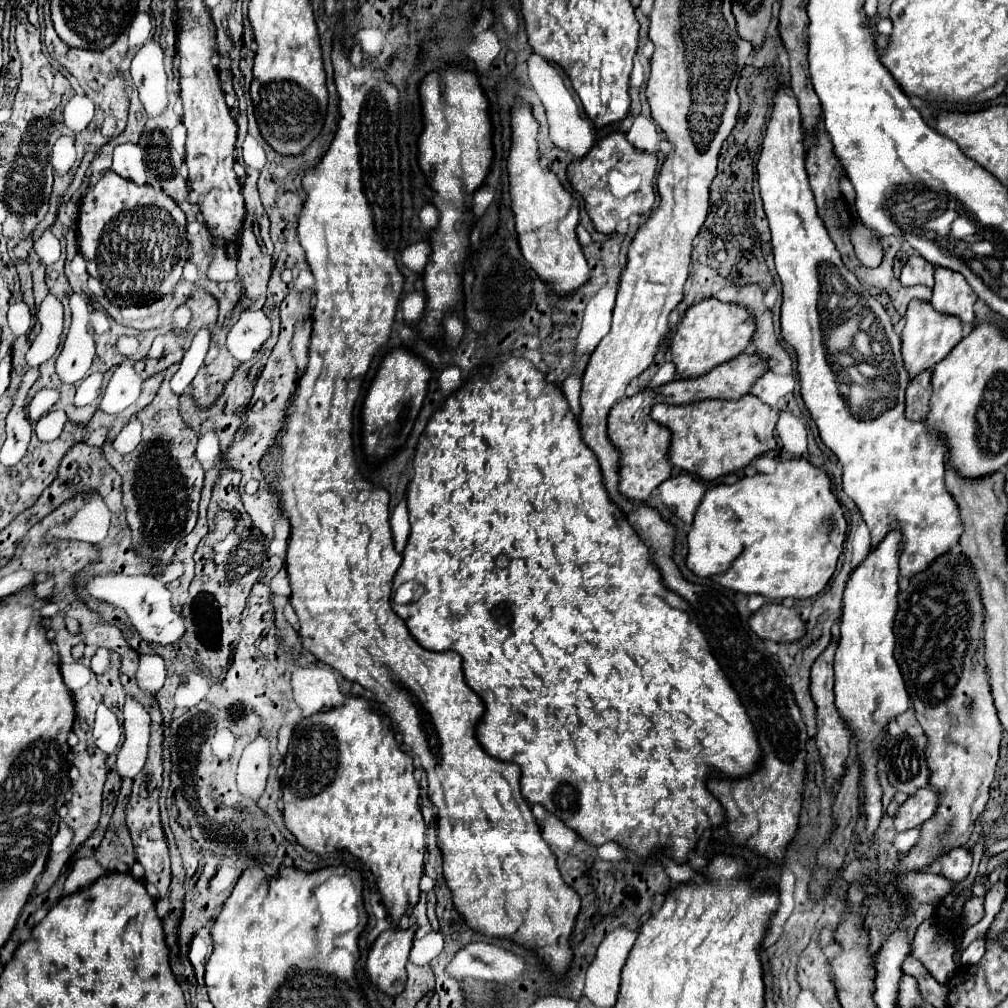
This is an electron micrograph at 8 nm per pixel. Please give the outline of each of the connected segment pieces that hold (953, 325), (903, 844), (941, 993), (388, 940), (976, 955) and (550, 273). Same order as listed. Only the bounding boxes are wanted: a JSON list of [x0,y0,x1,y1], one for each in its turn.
[[901,301,963,381],[893,827,919,853],[913,965,947,1007],[365,927,415,997],[961,935,987,965],[507,105,589,295]]

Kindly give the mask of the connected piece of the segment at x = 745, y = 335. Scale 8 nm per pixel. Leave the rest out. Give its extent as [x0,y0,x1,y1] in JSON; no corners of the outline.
[669,297,755,377]

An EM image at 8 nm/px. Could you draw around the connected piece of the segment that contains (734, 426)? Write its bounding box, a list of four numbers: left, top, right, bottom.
[651,395,779,481]

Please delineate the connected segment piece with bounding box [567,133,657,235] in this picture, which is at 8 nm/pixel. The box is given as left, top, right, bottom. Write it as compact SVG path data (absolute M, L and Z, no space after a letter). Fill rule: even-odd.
M611 133L605 139L597 141L583 159L577 159L567 167L569 183L583 197L585 211L587 211L595 231L605 233L605 235L611 235L615 231L615 227L621 221L629 219L633 213L643 215L643 213L651 211L651 207L655 203L655 191L653 191L655 173L657 173L657 157L651 153L645 153L645 151L635 151L635 147L631 147L631 143L625 139L623 133ZM613 169L621 171L627 177L641 175L639 189L623 199L613 197L609 191L609 185L607 185L607 173Z

